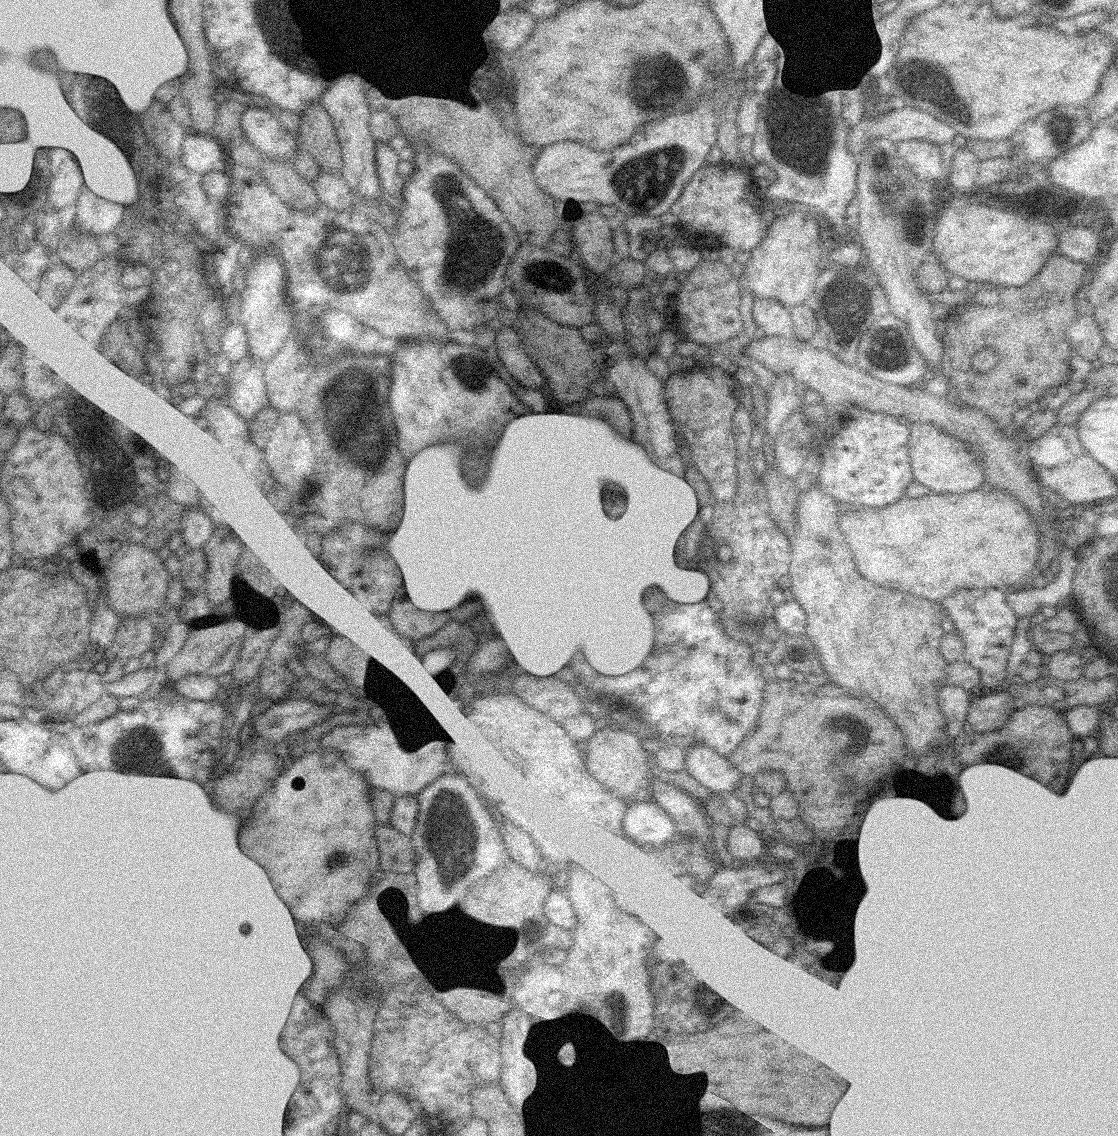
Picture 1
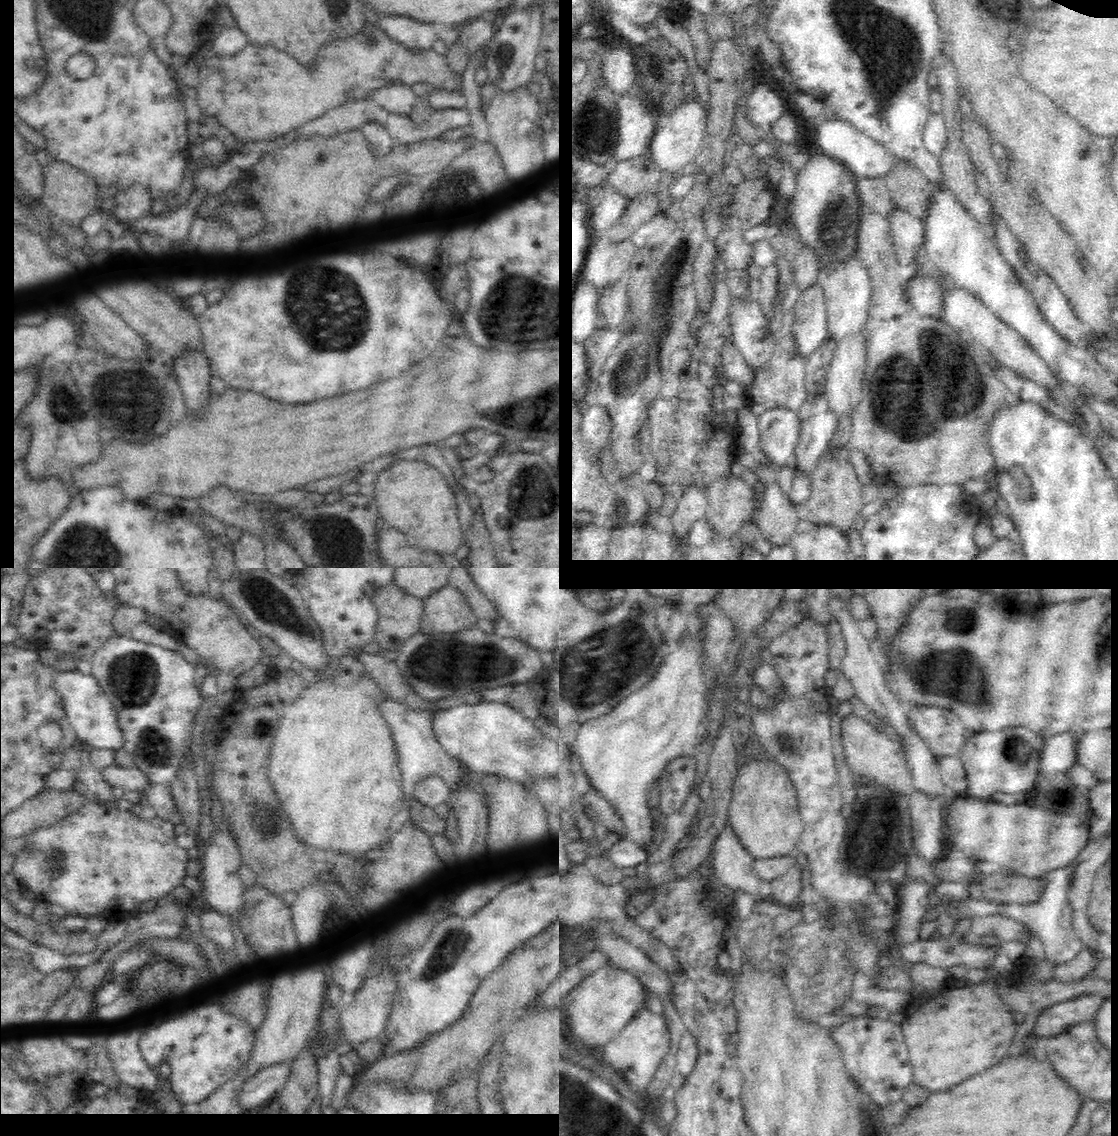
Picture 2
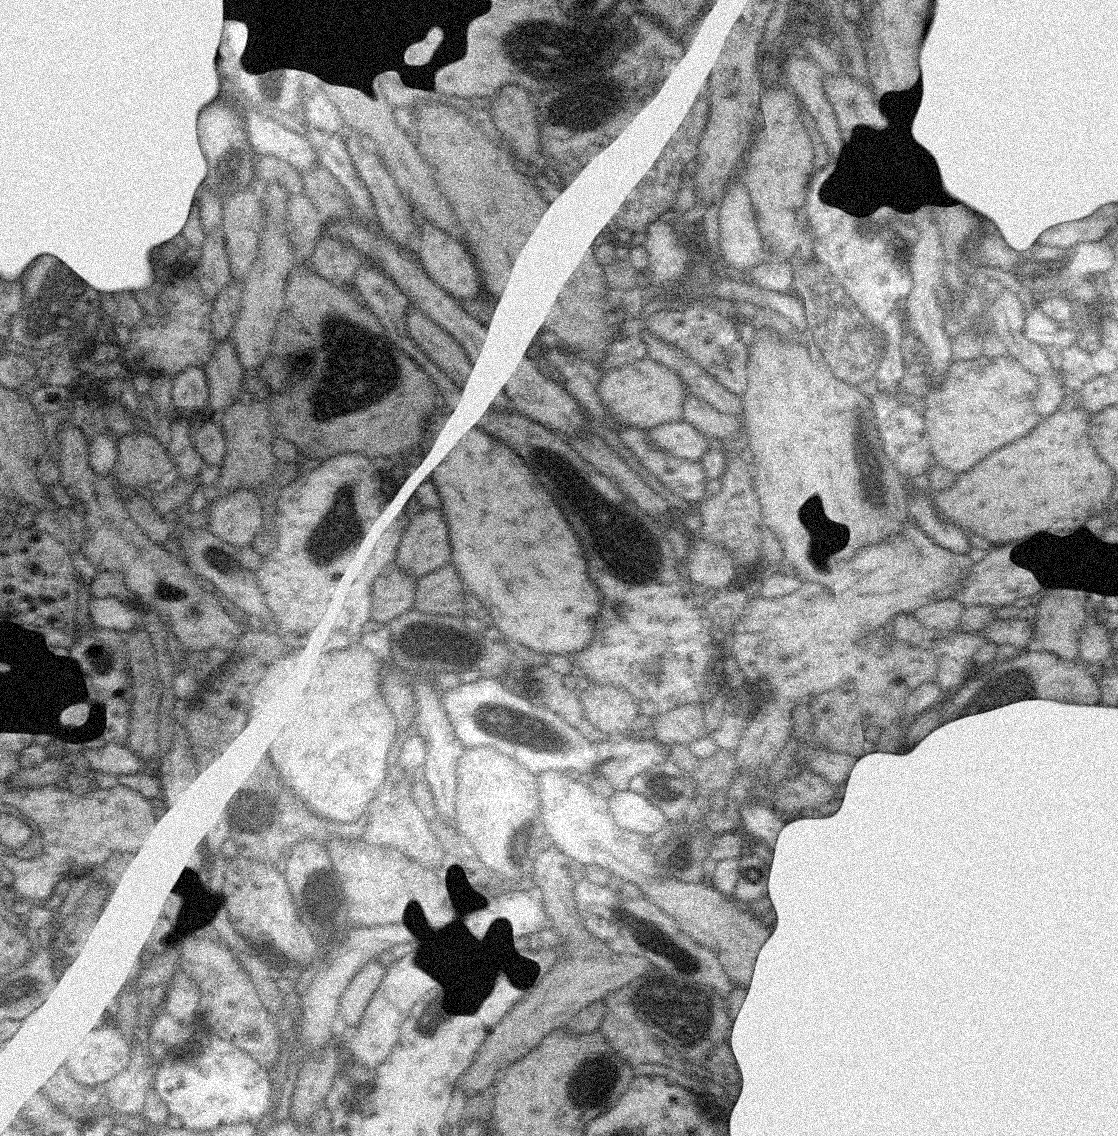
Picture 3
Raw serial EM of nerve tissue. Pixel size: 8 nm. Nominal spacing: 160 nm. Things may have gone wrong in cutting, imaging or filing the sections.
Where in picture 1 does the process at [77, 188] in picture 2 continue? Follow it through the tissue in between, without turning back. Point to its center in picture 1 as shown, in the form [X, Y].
[617, 757]

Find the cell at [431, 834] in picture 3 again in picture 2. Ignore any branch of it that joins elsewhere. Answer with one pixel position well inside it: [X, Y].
[411, 863]

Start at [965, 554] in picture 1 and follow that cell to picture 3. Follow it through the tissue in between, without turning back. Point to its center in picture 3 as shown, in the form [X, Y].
[1055, 480]

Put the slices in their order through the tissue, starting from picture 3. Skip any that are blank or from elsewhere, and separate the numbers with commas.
3, 2, 1

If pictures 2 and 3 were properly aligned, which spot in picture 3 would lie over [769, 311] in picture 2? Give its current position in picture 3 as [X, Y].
[169, 284]

